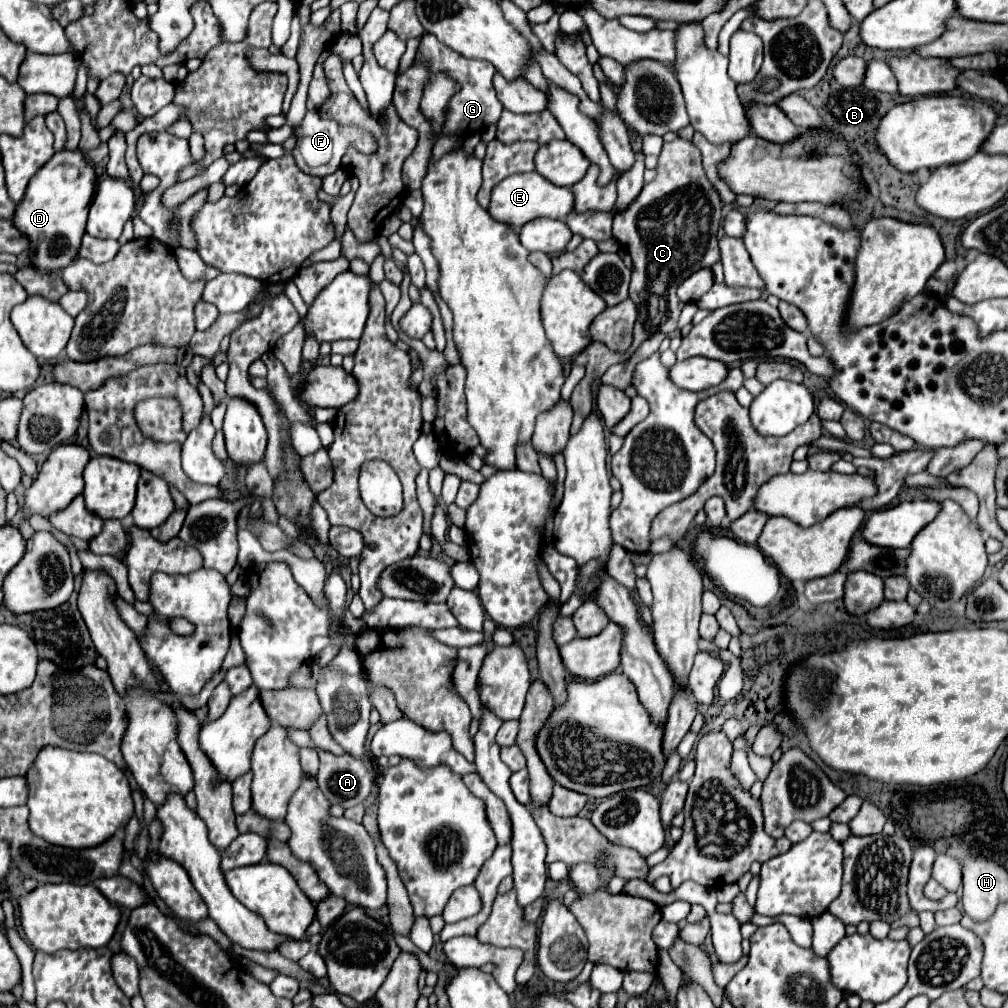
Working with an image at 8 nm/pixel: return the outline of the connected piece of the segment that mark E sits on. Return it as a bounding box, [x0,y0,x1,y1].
[488,172,574,228]

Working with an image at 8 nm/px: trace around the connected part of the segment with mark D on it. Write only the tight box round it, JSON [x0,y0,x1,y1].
[12,150,96,272]

